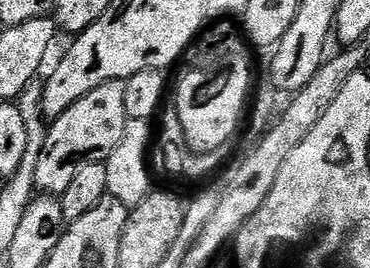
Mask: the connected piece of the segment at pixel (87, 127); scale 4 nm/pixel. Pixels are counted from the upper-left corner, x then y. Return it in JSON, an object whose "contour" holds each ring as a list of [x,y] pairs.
{"contour":[[[125,81],[100,84],[100,88],[76,100],[68,112],[49,123],[34,176],[34,185],[43,195],[62,195],[85,162],[105,162],[116,152],[116,144],[120,144],[128,121],[124,108],[125,87]]]}

